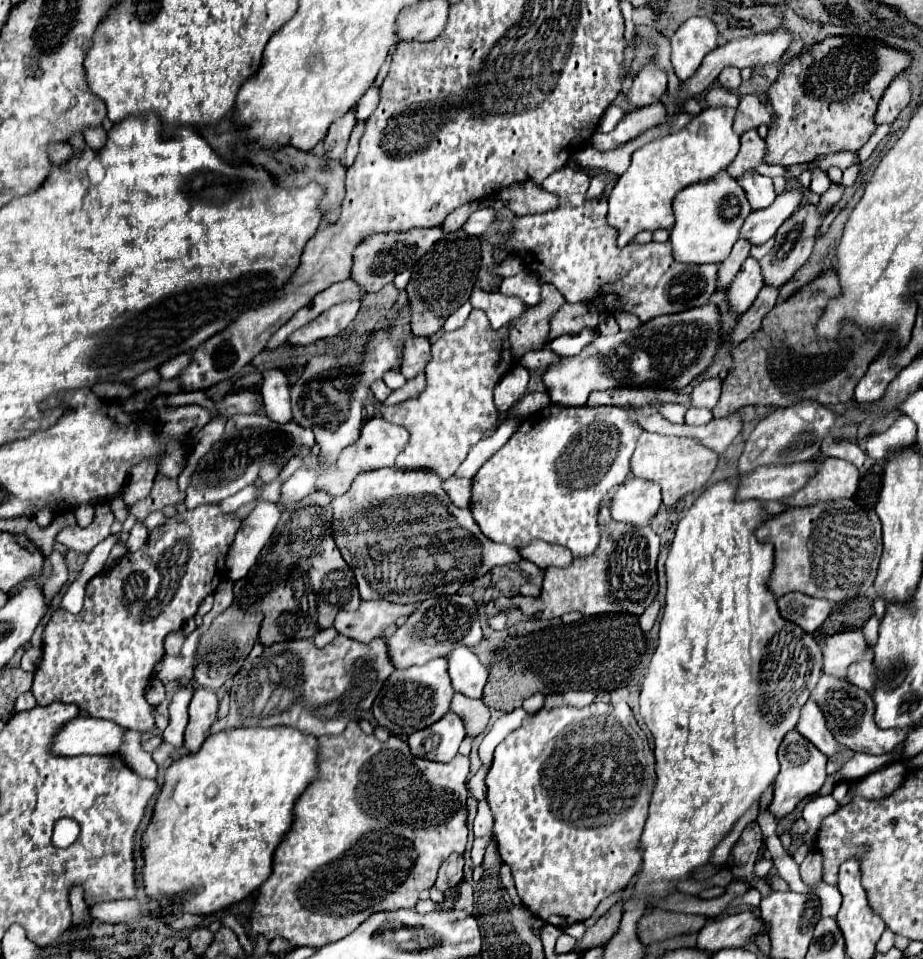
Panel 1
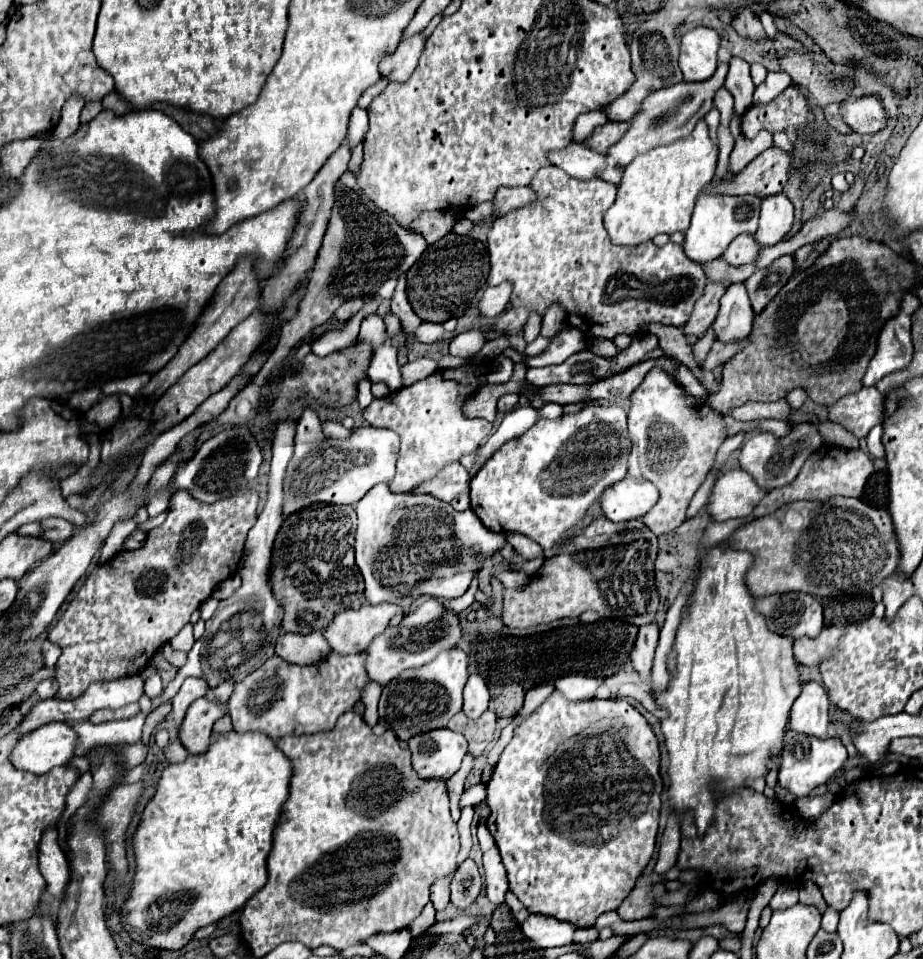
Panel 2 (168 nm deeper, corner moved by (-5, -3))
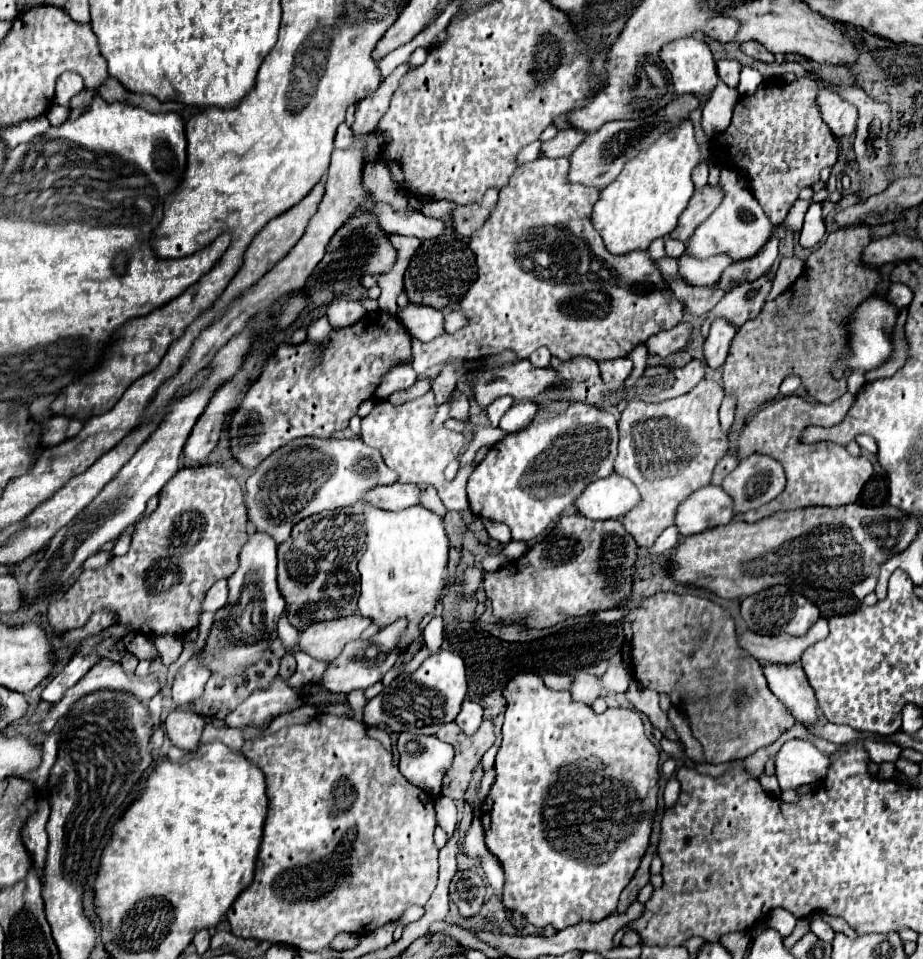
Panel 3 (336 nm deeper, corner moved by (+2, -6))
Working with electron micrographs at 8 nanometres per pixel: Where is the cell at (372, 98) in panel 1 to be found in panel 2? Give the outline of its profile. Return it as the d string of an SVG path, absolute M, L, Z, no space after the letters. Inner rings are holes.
M356 107L356 109L352 111L352 117L350 117L350 127L348 127L346 143L348 143L350 147L356 147L358 143L362 143L366 131L368 131L368 113L366 113L366 109Z

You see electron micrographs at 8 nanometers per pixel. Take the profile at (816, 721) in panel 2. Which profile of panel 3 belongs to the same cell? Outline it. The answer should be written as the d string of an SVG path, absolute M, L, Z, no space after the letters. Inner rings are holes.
M765 666L769 690L791 710L799 724L813 724L817 720L815 692L807 682L803 668L797 666Z

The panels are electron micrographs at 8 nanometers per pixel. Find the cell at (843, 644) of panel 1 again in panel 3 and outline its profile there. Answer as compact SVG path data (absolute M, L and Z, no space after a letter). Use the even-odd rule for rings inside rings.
M821 618L817 624L803 636L759 636L755 632L741 632L737 634L737 642L741 642L741 648L747 650L753 658L765 660L771 664L795 664L801 660L801 654L805 648L809 648L815 640L827 636L827 620Z

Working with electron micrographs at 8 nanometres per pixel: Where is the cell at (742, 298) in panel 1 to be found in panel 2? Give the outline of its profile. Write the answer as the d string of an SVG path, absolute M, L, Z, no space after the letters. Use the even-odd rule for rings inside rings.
M734 283L728 287L720 301L720 311L712 329L720 341L728 343L750 335L752 319L754 311L748 299L748 291L744 291L744 283Z

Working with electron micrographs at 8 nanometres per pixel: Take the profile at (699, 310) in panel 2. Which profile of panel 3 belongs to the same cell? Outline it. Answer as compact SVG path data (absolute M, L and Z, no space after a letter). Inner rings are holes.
M677 324L671 330L663 330L655 336L651 336L645 344L647 354L649 356L659 356L659 358L675 354L689 342L689 336L691 336L691 326L689 324Z

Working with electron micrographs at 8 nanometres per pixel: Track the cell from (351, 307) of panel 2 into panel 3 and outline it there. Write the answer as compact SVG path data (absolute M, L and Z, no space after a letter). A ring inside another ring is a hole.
M335 298L329 306L327 306L327 318L329 324L333 328L345 328L355 324L357 320L361 320L365 316L365 308L361 306L361 302L355 300L347 300L347 298Z

